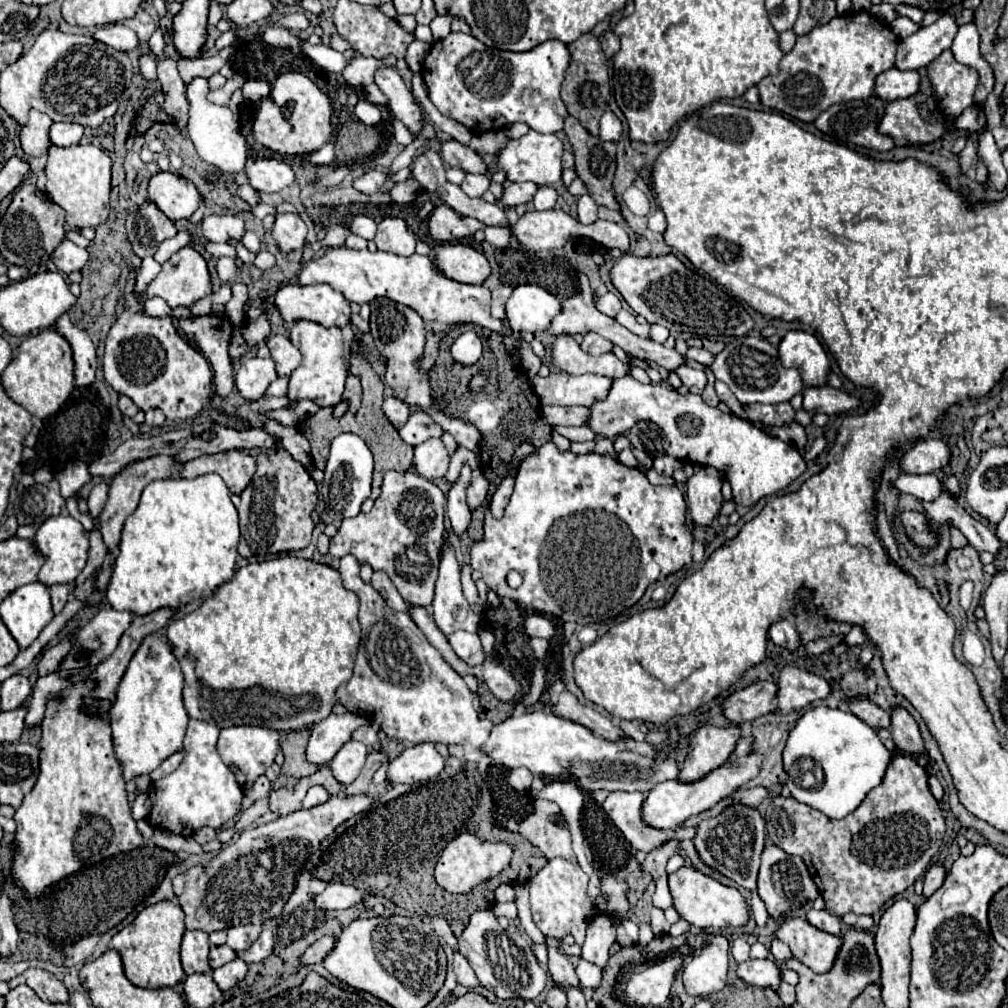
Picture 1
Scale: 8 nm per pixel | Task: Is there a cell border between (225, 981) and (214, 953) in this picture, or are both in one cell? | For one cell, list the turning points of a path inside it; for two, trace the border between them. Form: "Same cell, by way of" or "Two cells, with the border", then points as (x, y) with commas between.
Two cells, with the border (212, 970), (232, 962), (238, 955)

